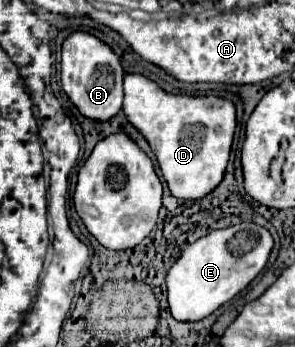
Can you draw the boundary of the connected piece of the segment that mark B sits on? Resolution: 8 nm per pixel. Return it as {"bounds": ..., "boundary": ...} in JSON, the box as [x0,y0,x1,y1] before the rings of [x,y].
{"bounds":[60,31,122,121],"boundary":[[[76,31],[62,45],[60,83],[70,103],[90,121],[110,121],[122,107],[122,65],[116,53],[90,33]]]}

